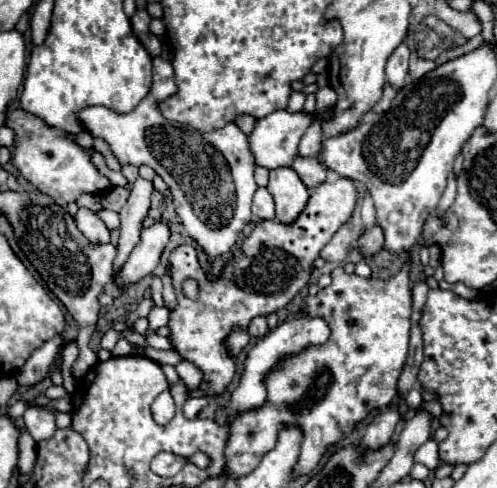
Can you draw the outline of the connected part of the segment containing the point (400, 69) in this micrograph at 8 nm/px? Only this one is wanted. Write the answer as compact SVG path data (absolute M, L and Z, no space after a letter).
M406 43L398 45L394 49L394 53L390 55L390 59L386 63L386 77L388 77L388 83L392 85L392 89L400 89L404 85L404 79L408 73L408 57L410 57L410 49L406 47Z

